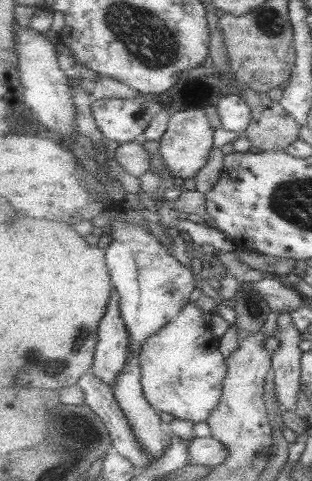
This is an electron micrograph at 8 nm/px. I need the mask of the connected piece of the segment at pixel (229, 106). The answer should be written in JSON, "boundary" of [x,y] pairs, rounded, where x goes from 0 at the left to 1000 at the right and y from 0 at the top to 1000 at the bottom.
{"boundary":[[[760,195],[728,198],[705,206],[696,225],[715,268],[769,283],[785,279],[808,245],[804,225],[785,206]]]}

